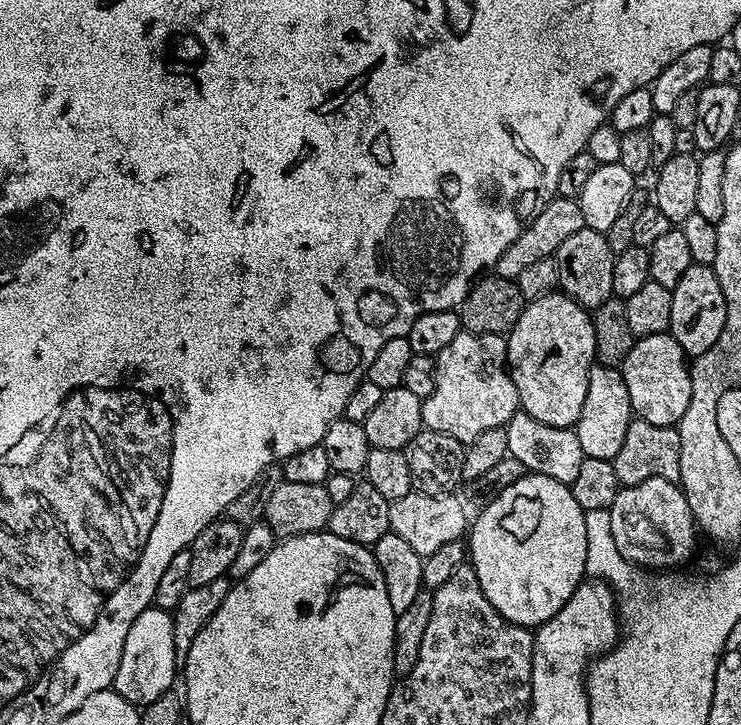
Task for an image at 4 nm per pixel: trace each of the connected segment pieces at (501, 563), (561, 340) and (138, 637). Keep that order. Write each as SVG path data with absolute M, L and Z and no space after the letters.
M525 474L522 478L518 478L518 482L514 482L514 486L506 486L506 490L502 490L502 494L491 497L485 504L488 505L481 510L480 517L471 521L470 531L466 536L466 552L470 557L472 568L478 574L482 594L486 594L486 598L490 598L490 606L494 606L494 610L498 610L498 614L502 614L502 618L506 618L511 624L535 630L550 618L554 618L554 614L558 614L558 610L562 610L562 606L566 606L570 594L574 594L574 590L578 590L578 586L584 583L586 579L586 518L584 517L584 508L578 506L578 498L574 498L569 485L554 482L554 478L546 478L542 474Z
M559 290L549 292L546 296L539 296L537 300L525 303L518 322L514 322L506 339L508 373L518 390L522 411L530 414L530 418L538 418L538 422L546 422L546 426L573 427L578 422L578 414L582 414L582 402L586 402L586 382L596 359L594 326L589 309L574 302Z
M150 606L134 618L134 626L126 633L126 646L122 646L122 658L118 662L118 674L114 691L126 702L143 706L162 698L178 680L178 661L174 650L174 622L167 608Z

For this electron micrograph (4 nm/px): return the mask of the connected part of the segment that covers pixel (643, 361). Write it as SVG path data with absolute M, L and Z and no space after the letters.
M671 332L639 337L633 343L630 354L626 354L622 371L633 413L639 419L654 422L654 426L676 428L690 403L692 370L689 357L684 355L682 346L678 346Z

